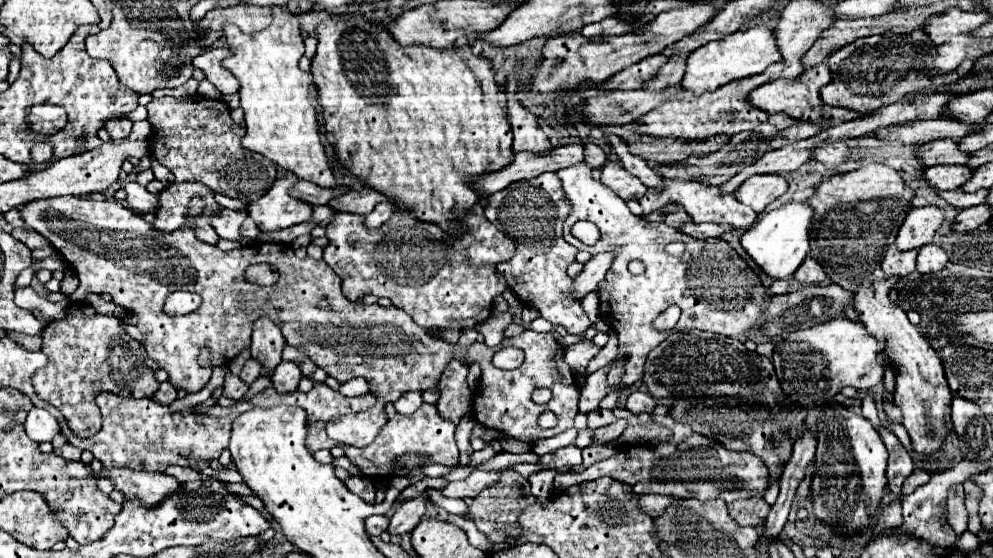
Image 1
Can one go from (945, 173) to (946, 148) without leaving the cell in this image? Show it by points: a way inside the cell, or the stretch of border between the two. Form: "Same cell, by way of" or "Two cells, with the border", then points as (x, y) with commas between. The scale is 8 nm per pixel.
Two cells, with the border (925, 167), (937, 166), (940, 164), (968, 165)

